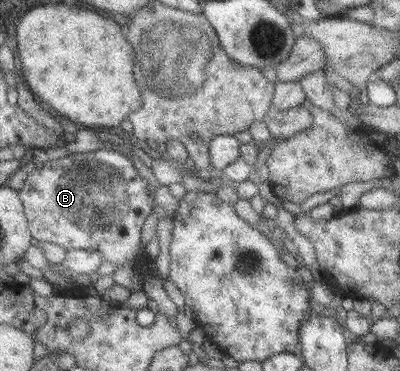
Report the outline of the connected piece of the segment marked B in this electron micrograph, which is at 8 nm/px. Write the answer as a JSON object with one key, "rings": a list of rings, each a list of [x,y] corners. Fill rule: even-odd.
{"rings":[[[100,148],[37,164],[17,194],[32,238],[60,245],[65,251],[98,251],[103,261],[111,262],[115,268],[134,258],[143,282],[153,262],[140,249],[140,228],[155,204],[148,187],[128,157]]]}

